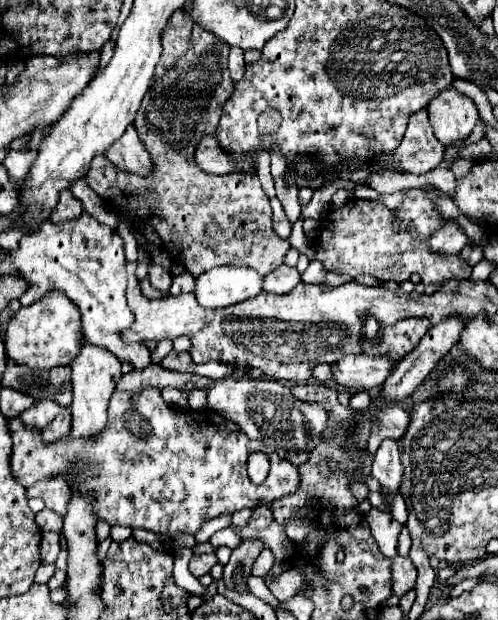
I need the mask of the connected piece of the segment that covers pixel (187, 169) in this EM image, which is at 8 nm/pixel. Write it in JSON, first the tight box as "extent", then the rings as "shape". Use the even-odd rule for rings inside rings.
{"extent":[86,27,290,277],"shape":[[[202,27],[192,29],[190,47],[182,59],[176,61],[170,75],[154,81],[150,91],[144,95],[140,111],[134,119],[134,127],[140,135],[140,141],[152,155],[154,173],[152,179],[142,179],[140,175],[128,175],[126,171],[114,171],[112,165],[94,165],[88,175],[86,183],[92,187],[104,201],[108,201],[120,215],[132,219],[132,223],[152,227],[162,247],[170,253],[176,263],[182,263],[188,273],[198,277],[200,273],[220,267],[220,265],[246,265],[252,267],[260,275],[268,275],[276,267],[284,263],[284,255],[290,249],[286,239],[280,239],[272,229],[272,209],[270,199],[260,187],[260,181],[255,173],[230,173],[230,175],[214,175],[200,171],[196,161],[192,159],[196,151],[196,143],[200,143],[200,135],[214,135],[218,127],[218,119],[222,115],[224,103],[232,97],[234,81],[228,73],[228,43],[216,39],[210,31]]]}

